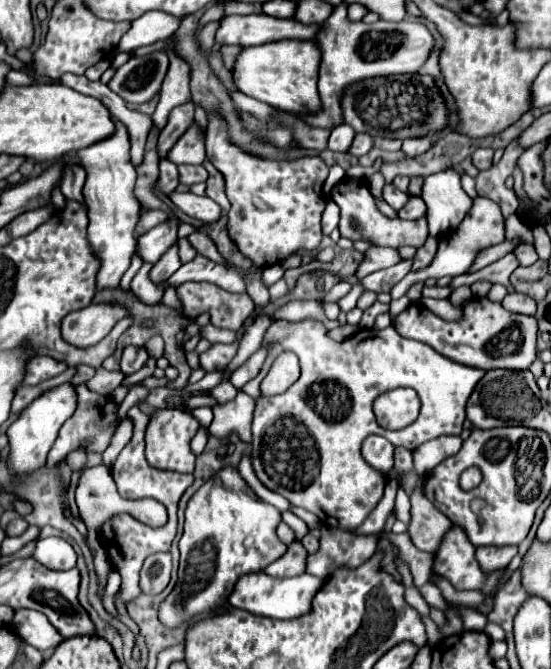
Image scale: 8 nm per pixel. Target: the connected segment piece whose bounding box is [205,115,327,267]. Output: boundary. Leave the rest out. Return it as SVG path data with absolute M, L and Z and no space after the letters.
M209 115L207 127L207 159L225 179L225 193L231 203L227 213L227 231L235 247L255 265L267 267L281 263L299 249L313 251L319 247L321 215L325 211L323 181L327 165L321 157L303 157L297 161L263 161L243 149L231 145L225 137L225 123L217 115Z

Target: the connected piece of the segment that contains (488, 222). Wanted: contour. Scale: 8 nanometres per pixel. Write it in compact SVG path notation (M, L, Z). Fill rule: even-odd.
M477 197L473 201L473 207L469 209L467 217L459 223L459 229L455 229L455 233L451 233L449 237L445 235L445 237L439 238L437 253L435 253L433 261L427 267L419 269L419 271L409 271L391 289L391 293L389 293L391 299L403 297L409 291L409 287L413 287L419 281L425 283L427 279L439 279L439 277L445 277L445 275L457 277L457 275L467 273L471 269L471 265L473 265L473 261L475 261L475 257L477 257L477 253L481 249L487 249L487 247L491 247L495 243L501 243L501 241L505 241L505 223L503 223L503 215L501 215L499 205L495 205L495 201L491 201L491 199Z

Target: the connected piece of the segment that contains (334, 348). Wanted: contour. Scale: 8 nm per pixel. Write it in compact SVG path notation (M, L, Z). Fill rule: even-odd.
M303 319L303 321L275 321L265 337L263 345L269 347L267 359L263 363L261 373L251 379L241 391L255 397L255 415L253 415L253 469L259 481L283 495L293 507L303 507L311 513L315 513L319 520L331 527L341 527L345 531L355 531L365 517L375 509L379 499L383 497L385 489L385 477L377 473L373 467L369 467L361 457L361 443L369 435L381 435L389 439L395 447L407 447L417 449L425 441L437 439L441 435L455 435L461 433L463 421L465 421L465 405L467 399L477 385L477 381L485 375L481 369L473 369L461 363L455 363L425 343L405 339L390 325L387 329L361 329L355 337L347 339L345 343L333 341L327 335L327 329L317 319ZM293 351L301 361L301 377L287 389L283 395L275 397L261 397L259 385L261 379L267 375L267 367L271 361L283 353ZM397 387L413 387L421 399L421 413L415 423L401 431L387 431L377 425L375 415L371 411L371 405L379 393L385 393L389 389Z

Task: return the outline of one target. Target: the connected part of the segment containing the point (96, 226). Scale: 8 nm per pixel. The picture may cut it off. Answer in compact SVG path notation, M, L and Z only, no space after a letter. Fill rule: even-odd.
M113 117L113 121L115 137L107 137L107 141L99 141L99 145L91 145L91 149L77 153L79 163L87 173L83 197L89 207L89 243L95 255L101 259L97 289L119 287L119 281L127 271L135 251L135 225L141 215L141 205L133 193L137 171L129 159L129 135L119 119Z

